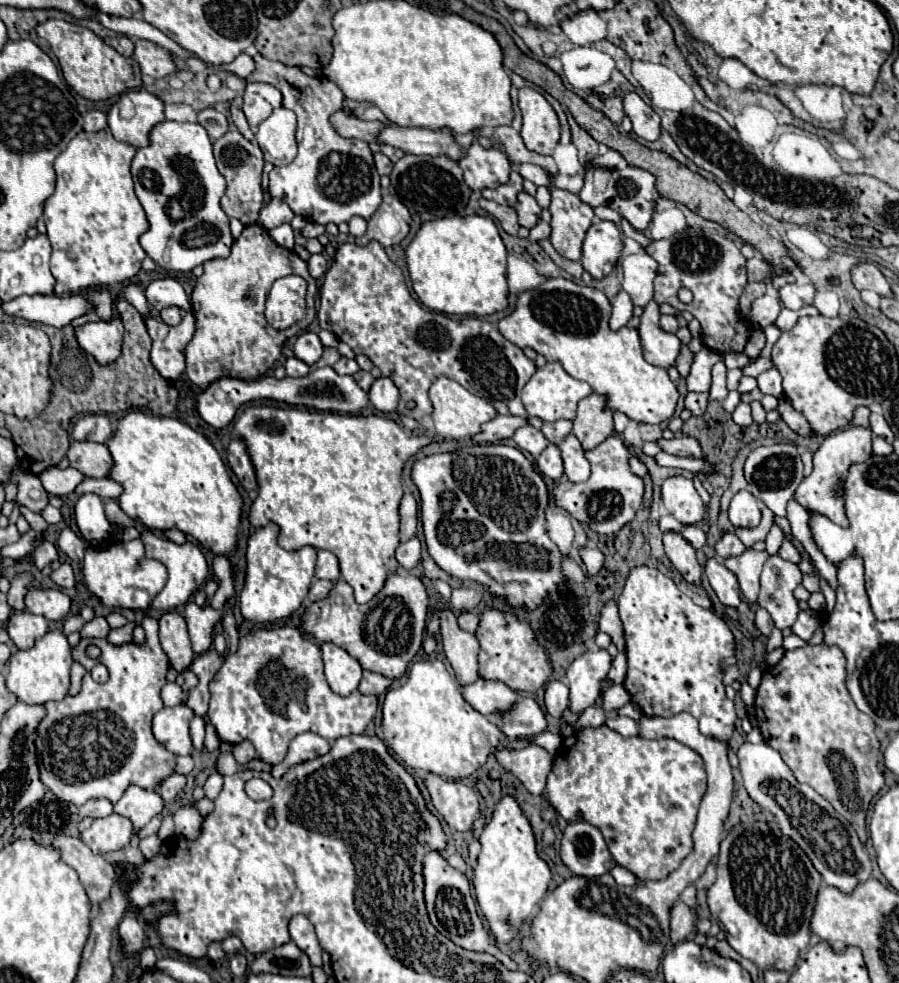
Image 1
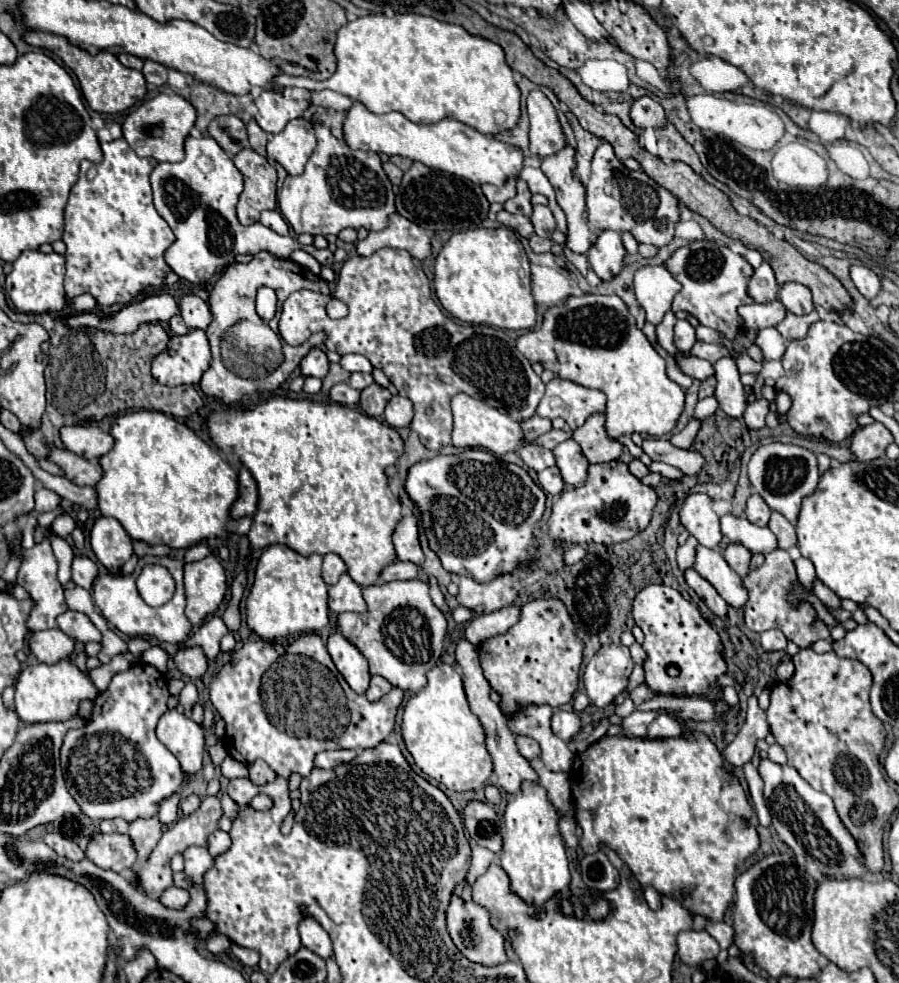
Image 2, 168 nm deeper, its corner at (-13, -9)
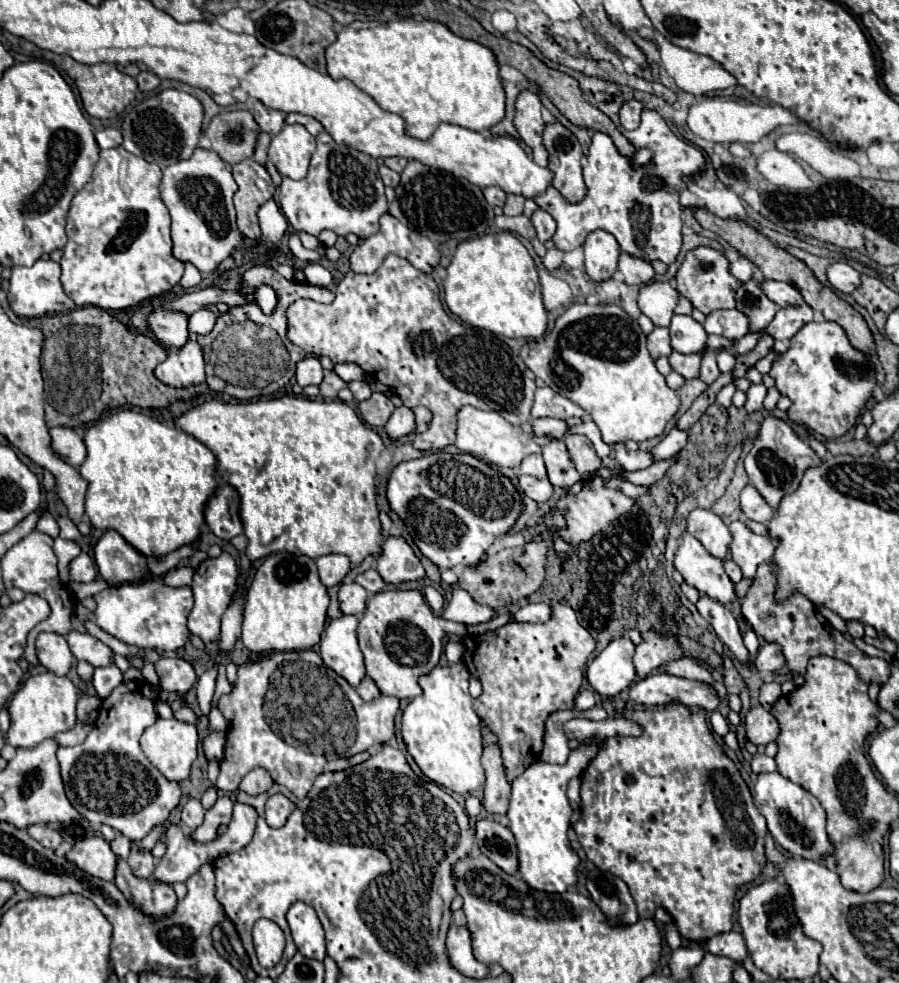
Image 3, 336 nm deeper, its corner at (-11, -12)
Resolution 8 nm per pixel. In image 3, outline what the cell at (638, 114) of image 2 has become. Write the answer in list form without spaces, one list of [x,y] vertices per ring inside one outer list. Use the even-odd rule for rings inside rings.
[[[629,100],[621,106],[619,110],[619,118],[621,118],[621,124],[625,130],[635,130],[639,126],[639,116],[643,112],[643,104],[637,102],[637,100]]]

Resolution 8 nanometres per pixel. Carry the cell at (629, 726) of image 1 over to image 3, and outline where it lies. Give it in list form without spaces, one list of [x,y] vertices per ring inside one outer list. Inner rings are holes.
[[[601,738],[579,744],[571,750],[569,760],[563,766],[535,762],[521,776],[513,780],[511,804],[507,810],[509,830],[515,836],[517,858],[519,858],[519,876],[521,880],[541,892],[565,892],[577,882],[577,864],[579,856],[569,844],[567,830],[569,818],[573,814],[567,800],[567,782],[587,768],[587,764],[599,754]]]

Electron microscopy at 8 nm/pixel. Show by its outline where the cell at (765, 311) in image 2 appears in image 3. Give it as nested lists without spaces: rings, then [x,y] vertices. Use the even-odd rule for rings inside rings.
[[[737,308],[733,310],[723,310],[723,312],[711,312],[703,324],[707,334],[721,334],[727,338],[741,338],[749,332],[749,318],[739,312]]]

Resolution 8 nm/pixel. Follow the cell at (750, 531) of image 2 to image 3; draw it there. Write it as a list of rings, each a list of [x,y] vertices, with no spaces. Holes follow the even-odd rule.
[[[743,520],[731,522],[729,530],[733,534],[733,542],[729,546],[731,558],[739,564],[743,576],[755,576],[757,566],[771,560],[775,554],[773,540],[767,536],[753,534]]]

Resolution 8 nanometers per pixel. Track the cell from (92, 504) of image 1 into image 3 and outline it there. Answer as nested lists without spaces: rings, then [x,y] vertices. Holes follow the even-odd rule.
[[[107,530],[95,544],[93,552],[99,574],[109,584],[125,584],[127,580],[135,580],[135,572],[139,572],[139,568],[147,572],[141,552],[127,544],[125,538],[115,530]]]

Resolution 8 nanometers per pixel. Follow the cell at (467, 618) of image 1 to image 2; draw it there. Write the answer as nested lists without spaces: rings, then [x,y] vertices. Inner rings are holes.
[[[509,605],[505,609],[499,609],[487,615],[479,615],[467,623],[465,639],[471,641],[473,645],[479,645],[487,637],[495,637],[501,631],[505,633],[509,627],[513,627],[519,621],[519,617],[521,617],[519,605]]]

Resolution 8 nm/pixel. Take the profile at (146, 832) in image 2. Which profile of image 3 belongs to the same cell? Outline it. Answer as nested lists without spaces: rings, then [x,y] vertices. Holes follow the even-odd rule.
[[[131,842],[131,854],[129,854],[127,862],[131,864],[131,868],[133,868],[133,872],[135,872],[137,876],[145,876],[145,878],[153,876],[153,870],[155,870],[155,858],[153,858],[153,854],[151,854],[149,850],[141,852],[137,842]]]

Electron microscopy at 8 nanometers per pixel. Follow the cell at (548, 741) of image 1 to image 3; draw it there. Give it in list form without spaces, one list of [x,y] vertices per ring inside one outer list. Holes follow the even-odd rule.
[[[463,662],[449,666],[435,666],[427,676],[419,678],[423,694],[413,698],[403,710],[401,736],[403,742],[421,768],[421,772],[435,784],[467,794],[485,784],[485,772],[481,766],[481,720],[473,710],[473,698],[469,696],[469,670]]]

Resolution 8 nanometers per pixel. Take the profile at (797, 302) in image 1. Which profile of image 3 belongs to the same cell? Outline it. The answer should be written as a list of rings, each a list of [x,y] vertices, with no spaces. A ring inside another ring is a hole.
[[[765,280],[763,282],[763,292],[767,294],[769,300],[773,300],[779,308],[791,308],[803,302],[803,296],[799,290],[787,282],[775,282],[775,280]]]

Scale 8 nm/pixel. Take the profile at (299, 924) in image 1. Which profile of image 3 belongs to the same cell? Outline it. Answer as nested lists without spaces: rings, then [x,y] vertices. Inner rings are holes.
[[[295,902],[287,912],[287,922],[291,928],[291,936],[295,940],[295,946],[303,956],[315,958],[315,960],[323,960],[327,956],[323,926],[309,904]]]

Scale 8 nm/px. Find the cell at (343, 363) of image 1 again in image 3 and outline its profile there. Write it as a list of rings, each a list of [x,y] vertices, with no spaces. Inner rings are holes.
[[[355,380],[355,382],[349,382],[349,390],[353,392],[355,400],[361,402],[361,400],[367,400],[371,396],[371,388],[365,380]]]

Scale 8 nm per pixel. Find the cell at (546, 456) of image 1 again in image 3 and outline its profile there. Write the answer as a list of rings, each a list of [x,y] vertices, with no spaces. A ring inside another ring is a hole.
[[[519,476],[519,488],[539,504],[549,502],[553,496],[553,486],[547,478],[535,478],[535,476]]]

